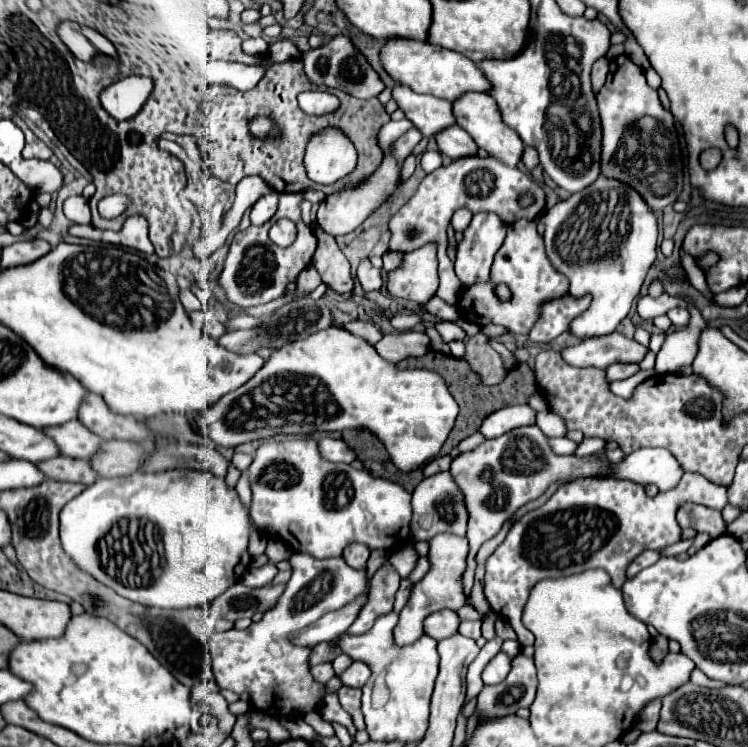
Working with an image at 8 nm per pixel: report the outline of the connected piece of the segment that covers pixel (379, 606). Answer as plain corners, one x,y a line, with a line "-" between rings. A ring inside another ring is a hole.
386,561
370,581
370,595
368,603
362,607
358,619
348,629
350,633
366,633
372,629
378,617
388,615
394,607
394,593
398,591
398,573

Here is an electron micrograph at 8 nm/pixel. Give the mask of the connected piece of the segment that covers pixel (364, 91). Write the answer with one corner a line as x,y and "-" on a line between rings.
342,33
338,37
334,37
330,43
304,53
302,61
304,61
306,75
310,77
310,81
314,85
342,89
344,93
358,97
358,99
372,99
384,91
384,83
378,77
378,73
372,69
372,65
366,61
366,57
362,57
362,53
358,53
358,49
354,49
354,45
350,45
350,37
342,37

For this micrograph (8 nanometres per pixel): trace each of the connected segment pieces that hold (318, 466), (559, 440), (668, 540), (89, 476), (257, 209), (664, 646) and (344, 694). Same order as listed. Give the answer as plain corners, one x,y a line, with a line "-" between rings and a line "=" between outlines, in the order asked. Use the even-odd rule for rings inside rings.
314,439
266,443
256,451
248,471
252,481
250,515
256,527
268,535
284,539
294,551
310,553
316,559
328,559
342,557
346,545
352,543
362,543
368,549
394,551
410,539
412,495
398,483
372,477
364,469
320,459
-
278,461
286,461
286,465
292,465
298,471
298,485
274,489
268,483
258,483
266,467
278,465
=
552,437
552,439
548,439
548,445
558,455
570,455
576,449
576,443
572,443
570,439
564,439
564,437
=
684,473
680,483
664,493
658,493
656,497
648,497
644,493
644,487
628,481
628,479
612,479
612,477
588,477
588,479
576,479
564,487
560,487
542,507
528,511
522,515
512,529
508,531
506,539
502,545
488,557
486,561
486,577
484,577
484,595
500,617
504,617
512,629
518,635
518,641
522,647
534,645
534,635
522,625
522,611
528,601
530,589
542,581
542,579
556,579
556,577
568,577
568,575
578,575
588,569
606,569
612,577
614,587
622,589
626,583
626,569
628,565
646,549
662,549
666,545
674,545
680,541
680,527
676,523
676,509
682,503
700,503
706,507
726,507
728,497
726,497
726,487
714,485
706,481
698,473
-
624,541
632,541
632,547
624,553
618,551
618,545
=
64,455
38,463
38,469
42,469
46,473
46,477
54,479
54,481
92,485
98,479
98,473
94,473
90,461
72,459
72,457
64,457
=
271,191
270,195
264,195
262,199
258,199
250,213
252,225
264,225
266,221
270,221
277,211
278,201
279,193
276,191
=
658,635
658,637
652,641
652,649
650,649
650,653
652,653
652,659
654,659
654,661
664,659
664,655
668,653
668,639
662,637
662,635
=
342,685
338,689
338,697
340,697
340,705
344,707
344,711
350,713
352,721
354,721
354,727
358,731
364,731
366,725
364,725
364,719
362,719
362,711
360,711
360,695
362,691
358,687
348,687
348,685

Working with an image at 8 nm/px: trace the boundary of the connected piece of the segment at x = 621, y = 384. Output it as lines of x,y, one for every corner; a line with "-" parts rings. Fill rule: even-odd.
640,369
640,371
634,373
632,377
628,377
628,379
620,379
620,381
612,381
610,385
612,385
612,391
614,391
616,395
620,397
632,397
636,385
642,383
642,379
648,379
648,377
652,377
652,375
656,375
654,369
646,369
646,371

